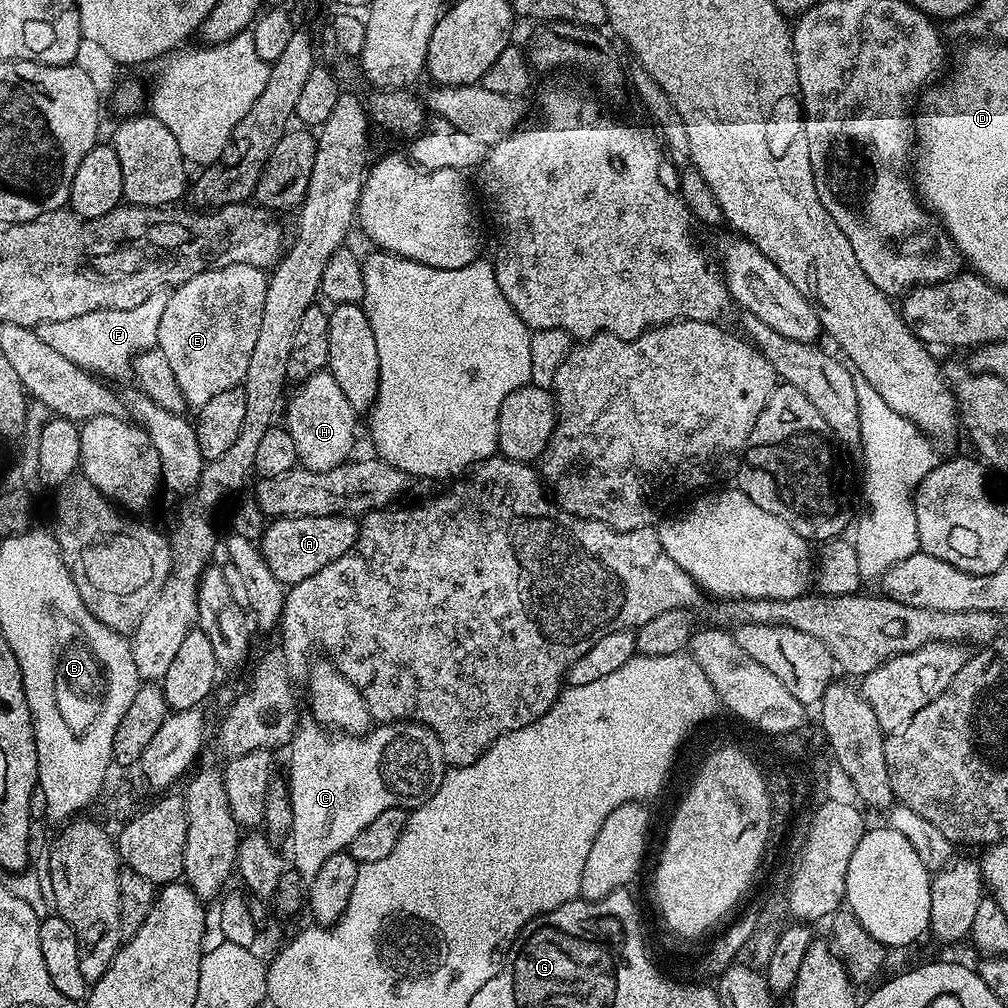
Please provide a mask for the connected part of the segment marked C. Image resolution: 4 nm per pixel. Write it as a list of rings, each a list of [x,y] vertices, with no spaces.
[[[403,720],[380,722],[375,726],[369,727],[368,731],[363,734],[333,734],[327,727],[321,726],[316,722],[311,723],[312,724],[301,723],[299,727],[297,727],[296,734],[293,736],[290,745],[292,757],[288,760],[288,774],[286,774],[289,804],[293,810],[293,818],[290,821],[291,831],[286,837],[286,844],[292,847],[292,856],[290,852],[291,867],[305,882],[312,881],[314,874],[318,874],[318,869],[322,866],[322,862],[326,862],[326,858],[330,858],[330,854],[345,851],[348,844],[352,842],[358,834],[362,834],[362,830],[366,830],[366,826],[370,822],[374,822],[374,818],[378,818],[378,814],[382,814],[382,810],[390,810],[391,808],[411,810],[417,808],[420,804],[425,804],[438,790],[438,786],[442,782],[446,771],[446,761],[442,754],[442,746],[438,742],[438,738],[426,725],[419,722],[405,722]]]

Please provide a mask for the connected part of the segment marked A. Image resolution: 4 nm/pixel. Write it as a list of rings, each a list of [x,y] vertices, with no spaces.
[[[281,516],[273,519],[264,529],[264,535],[258,541],[260,553],[264,555],[265,562],[270,566],[274,578],[278,578],[281,584],[291,586],[310,578],[310,574],[318,574],[322,566],[334,562],[334,558],[342,558],[354,547],[360,537],[360,525],[350,516]]]

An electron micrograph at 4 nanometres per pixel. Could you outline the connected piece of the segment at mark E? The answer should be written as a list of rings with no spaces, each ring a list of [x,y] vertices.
[[[231,264],[194,274],[194,278],[171,289],[164,301],[165,309],[155,347],[166,354],[170,370],[174,370],[174,379],[178,381],[178,390],[182,390],[184,395],[185,405],[192,407],[193,404],[193,409],[199,410],[206,402],[210,402],[210,398],[214,398],[214,394],[222,394],[222,390],[243,385],[246,366],[250,366],[250,354],[254,354],[254,346],[262,330],[262,306],[266,303],[268,278],[269,273],[258,266]]]

